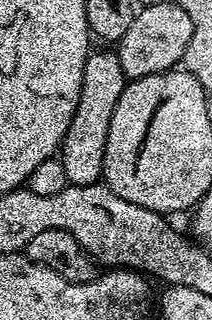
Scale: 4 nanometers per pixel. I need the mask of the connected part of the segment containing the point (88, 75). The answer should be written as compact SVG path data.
M93 49L82 72L82 92L78 96L78 108L74 108L74 120L70 120L70 128L66 128L66 136L58 151L71 185L89 186L103 179L110 116L114 116L114 104L118 104L118 96L122 96L125 85L122 64L115 52Z

